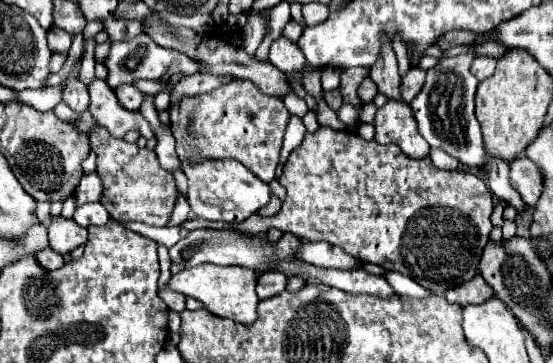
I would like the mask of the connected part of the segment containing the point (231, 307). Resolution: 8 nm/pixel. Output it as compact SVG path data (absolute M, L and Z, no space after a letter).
M201 264L195 268L185 268L183 272L171 276L169 288L183 296L191 296L203 304L215 316L235 320L239 324L251 324L257 318L257 292L255 292L257 276L249 268L241 266L215 266L215 264Z

